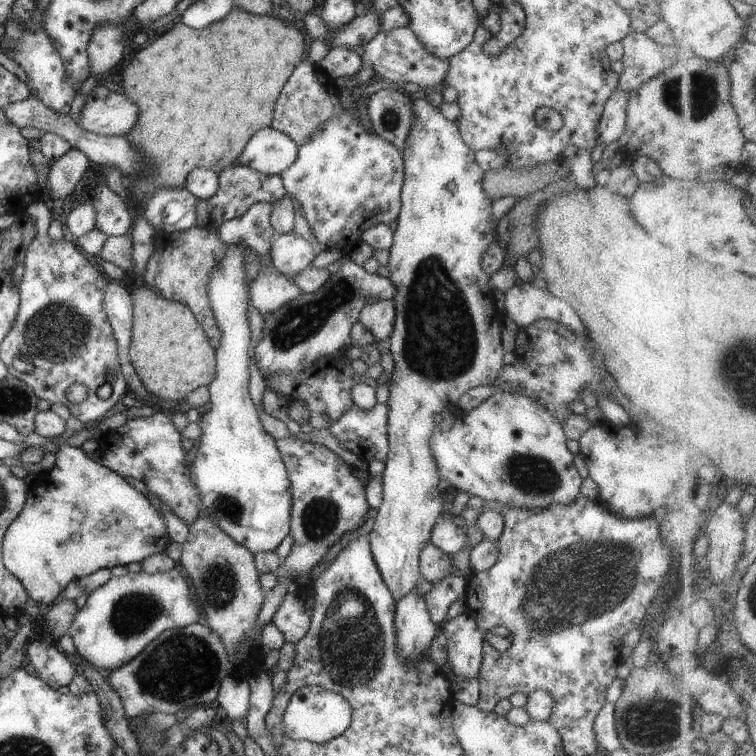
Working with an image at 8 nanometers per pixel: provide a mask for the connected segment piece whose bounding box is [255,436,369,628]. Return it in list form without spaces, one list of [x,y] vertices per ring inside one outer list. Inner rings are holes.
[[[293,436],[275,440],[275,446],[285,465],[290,486],[289,535],[293,543],[283,563],[272,572],[276,582],[271,590],[264,593],[255,622],[259,628],[270,622],[285,592],[293,588],[295,579],[311,570],[345,532],[359,528],[369,512],[365,501],[365,486],[361,486],[359,480],[351,474],[349,464],[345,464],[325,446],[304,442]]]

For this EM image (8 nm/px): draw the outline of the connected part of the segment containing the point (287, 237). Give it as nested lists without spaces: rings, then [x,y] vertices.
[[[291,231],[271,237],[269,254],[275,270],[286,276],[289,282],[310,266],[315,252],[300,234]]]

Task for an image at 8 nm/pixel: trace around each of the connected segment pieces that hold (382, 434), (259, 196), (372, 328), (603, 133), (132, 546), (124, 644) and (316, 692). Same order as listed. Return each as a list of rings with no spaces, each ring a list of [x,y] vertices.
[[[351,403],[351,408],[326,429],[357,458],[385,462],[388,444],[386,404],[375,403],[369,410],[363,410]]]
[[[227,165],[217,175],[218,187],[215,194],[208,199],[198,199],[195,204],[195,222],[197,222],[195,226],[204,228],[206,231],[215,230],[224,222],[241,216],[254,202],[273,204],[287,194],[278,175],[258,173],[247,166]]]
[[[383,299],[363,306],[359,321],[374,339],[382,341],[391,334],[394,316],[393,299]]]
[[[615,88],[609,94],[607,102],[603,105],[599,122],[595,126],[595,134],[597,134],[595,146],[605,146],[610,142],[617,141],[623,134],[628,96],[628,92],[623,92],[619,88]]]
[[[59,444],[55,462],[48,470],[50,481],[32,482],[21,512],[5,530],[1,556],[5,568],[23,585],[24,592],[42,609],[57,600],[71,580],[87,576],[100,568],[140,563],[144,558],[164,553],[171,542],[165,532],[164,518],[149,500],[121,476],[89,458],[80,447]]]
[[[175,567],[167,572],[147,574],[147,572],[138,571],[109,578],[103,586],[95,588],[91,594],[87,595],[85,604],[77,610],[67,630],[76,648],[76,657],[82,662],[89,662],[93,668],[99,668],[99,670],[117,670],[164,630],[200,622],[202,617],[198,608],[198,597],[189,595],[189,585],[184,573]]]
[[[305,685],[298,688],[288,700],[281,721],[281,736],[291,740],[311,741],[321,744],[339,736],[350,723],[351,707],[346,700],[334,692],[323,688]]]

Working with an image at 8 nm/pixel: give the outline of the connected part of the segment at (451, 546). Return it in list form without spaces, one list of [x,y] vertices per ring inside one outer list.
[[[443,514],[439,516],[430,534],[430,544],[442,550],[445,554],[455,554],[467,544],[465,530],[459,528],[449,520],[449,516]]]

